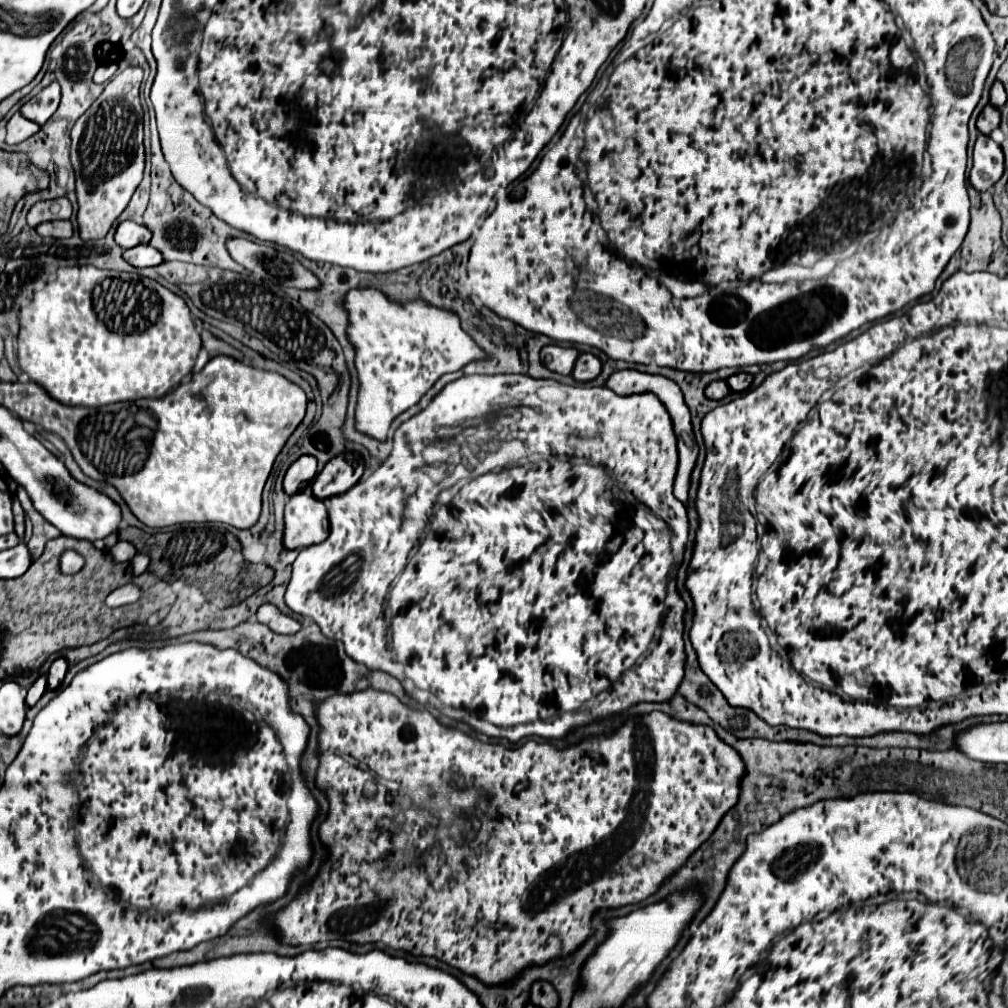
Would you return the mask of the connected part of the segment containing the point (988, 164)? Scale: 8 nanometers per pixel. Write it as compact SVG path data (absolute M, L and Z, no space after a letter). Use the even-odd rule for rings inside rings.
M978 135L974 145L974 167L970 183L978 191L988 191L1004 173L1004 153L988 135Z

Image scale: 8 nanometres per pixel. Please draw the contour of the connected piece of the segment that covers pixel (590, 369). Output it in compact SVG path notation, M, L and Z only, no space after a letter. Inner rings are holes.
M582 353L574 365L574 371L572 371L572 377L576 381L592 381L600 375L602 371L602 363L598 357L594 357L592 353Z

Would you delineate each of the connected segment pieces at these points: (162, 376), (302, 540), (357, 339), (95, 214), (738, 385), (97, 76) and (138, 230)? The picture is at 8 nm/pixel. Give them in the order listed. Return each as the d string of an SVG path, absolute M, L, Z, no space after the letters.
M94 265L60 267L56 281L36 291L32 301L20 309L18 365L50 397L74 407L102 407L118 401L142 397L164 397L192 373L194 359L202 347L194 331L190 309L182 297L174 295L154 279L138 273L104 271Z
M310 491L290 497L284 509L284 549L304 549L322 543L328 537L328 511Z
M374 287L366 289L350 289L344 297L344 309L348 313L348 329L346 337L356 351L356 371L358 371L358 405L356 405L356 431L386 441L386 433L390 423L404 413L406 409L420 403L420 399L430 391L430 387L444 375L452 371L460 371L464 365L472 361L488 359L488 353L476 345L476 341L462 331L460 319L456 313L434 307L424 299L412 299L406 303L390 301L388 295Z
M128 67L114 75L102 95L92 107L76 121L72 129L70 159L76 173L76 195L78 195L78 231L84 241L102 239L120 213L130 203L144 171L144 129L142 129L142 105L140 105L140 83L142 67Z
M736 373L736 375L728 377L726 383L728 383L728 387L730 387L732 391L742 393L742 391L746 391L746 389L750 387L750 383L752 383L752 375L748 375L748 373Z
M114 62L99 65L93 75L93 81L97 84L105 83L108 77L115 74L117 69L118 64Z
M122 221L116 231L116 243L122 249L130 249L142 243L148 243L152 239L152 233L148 231L146 225L136 223L136 221Z

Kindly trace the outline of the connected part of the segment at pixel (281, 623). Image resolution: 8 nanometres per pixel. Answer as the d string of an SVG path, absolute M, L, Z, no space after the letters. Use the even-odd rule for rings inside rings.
M264 603L260 605L258 613L256 613L258 621L264 623L266 627L270 627L274 633L282 633L282 635L294 635L296 631L300 631L300 623L284 613L278 611L278 607Z

